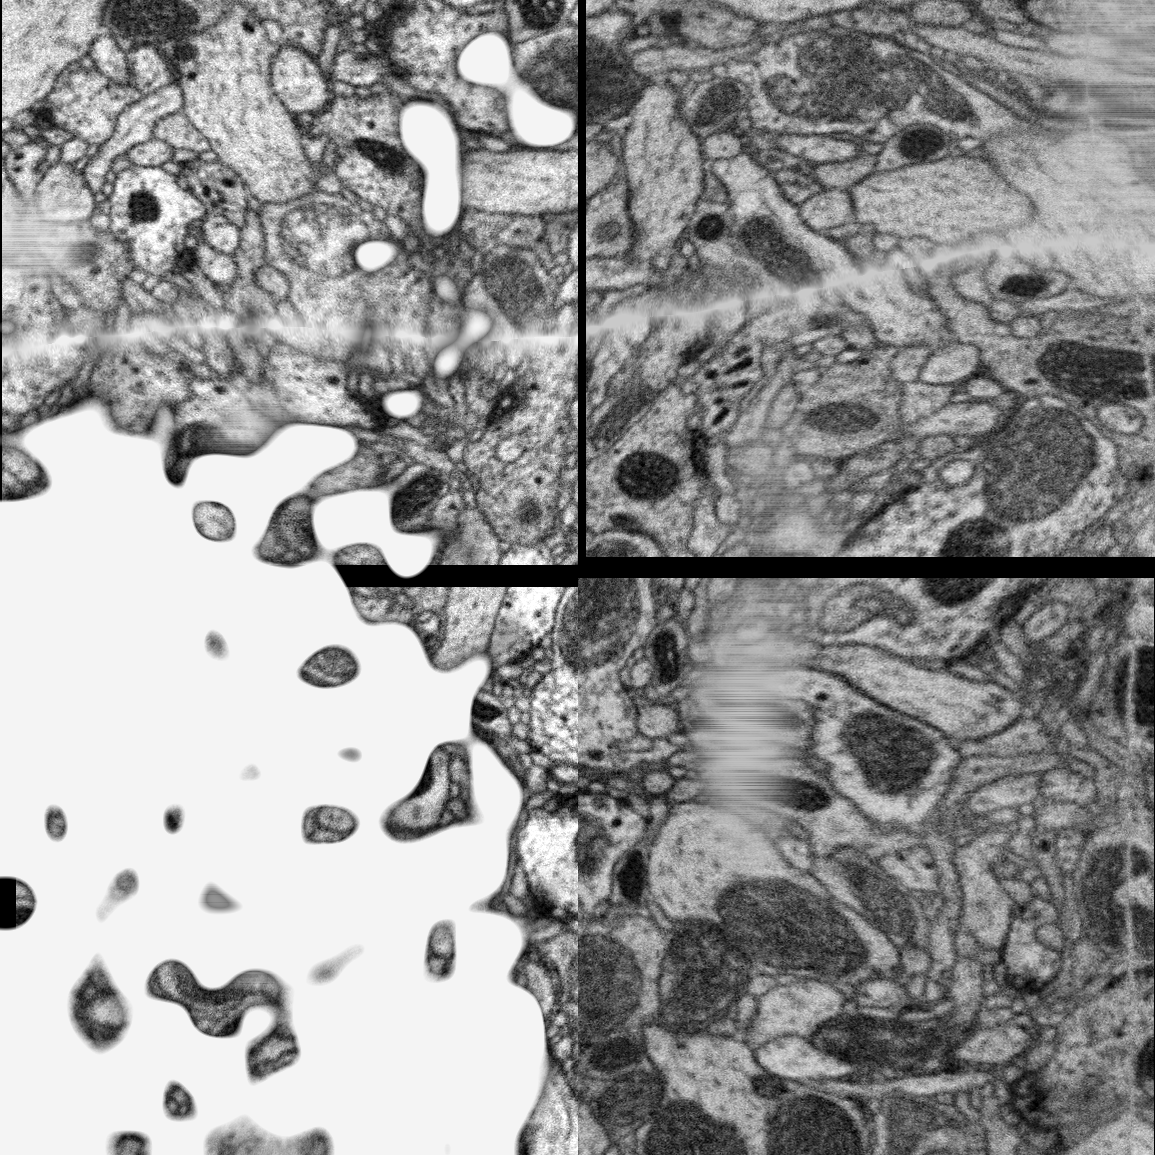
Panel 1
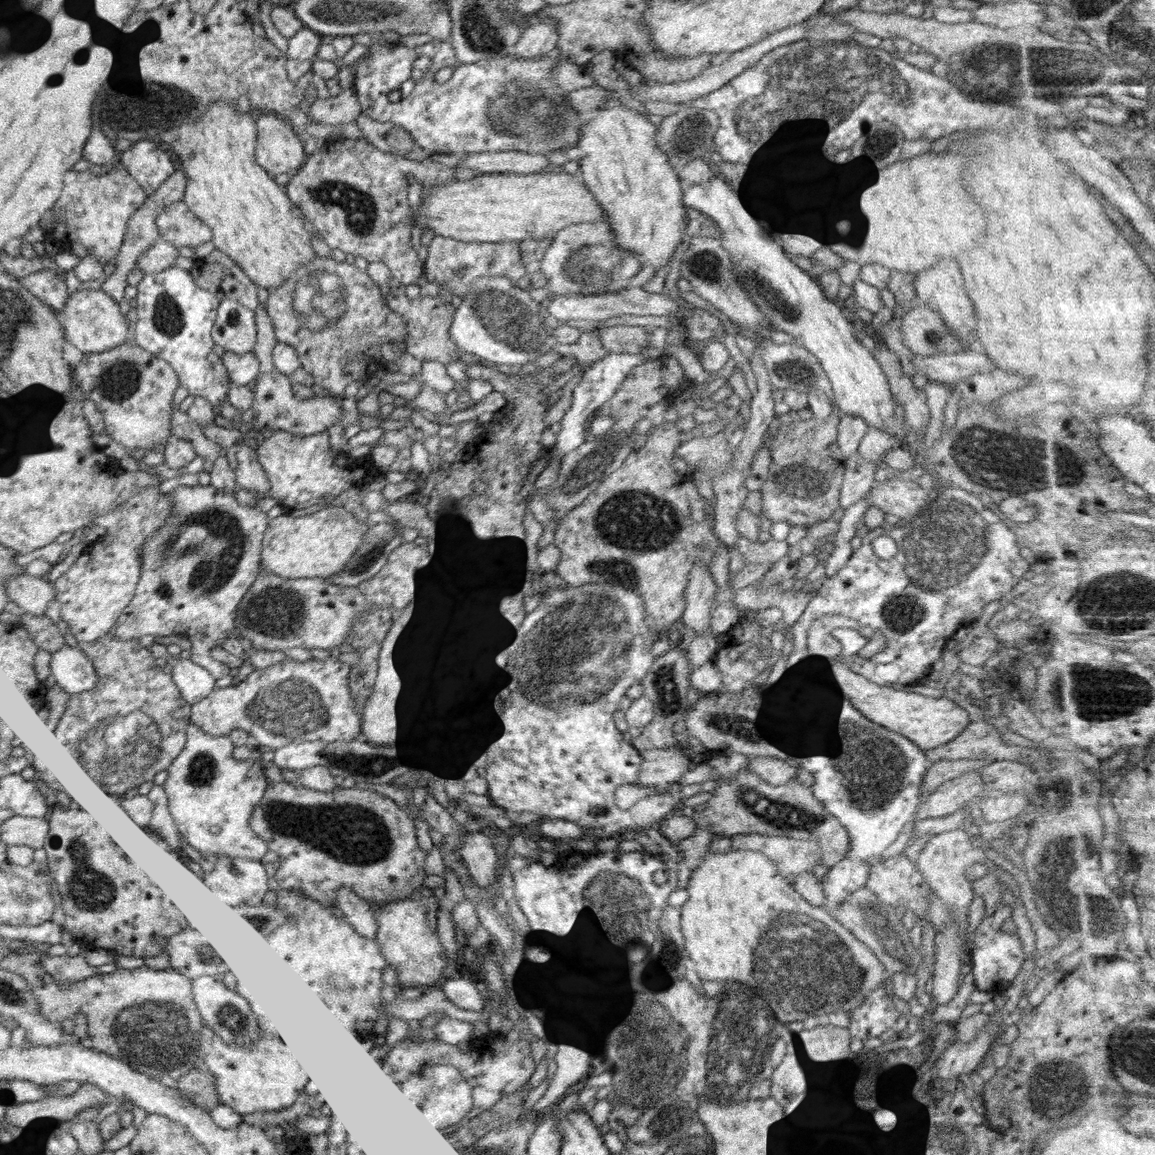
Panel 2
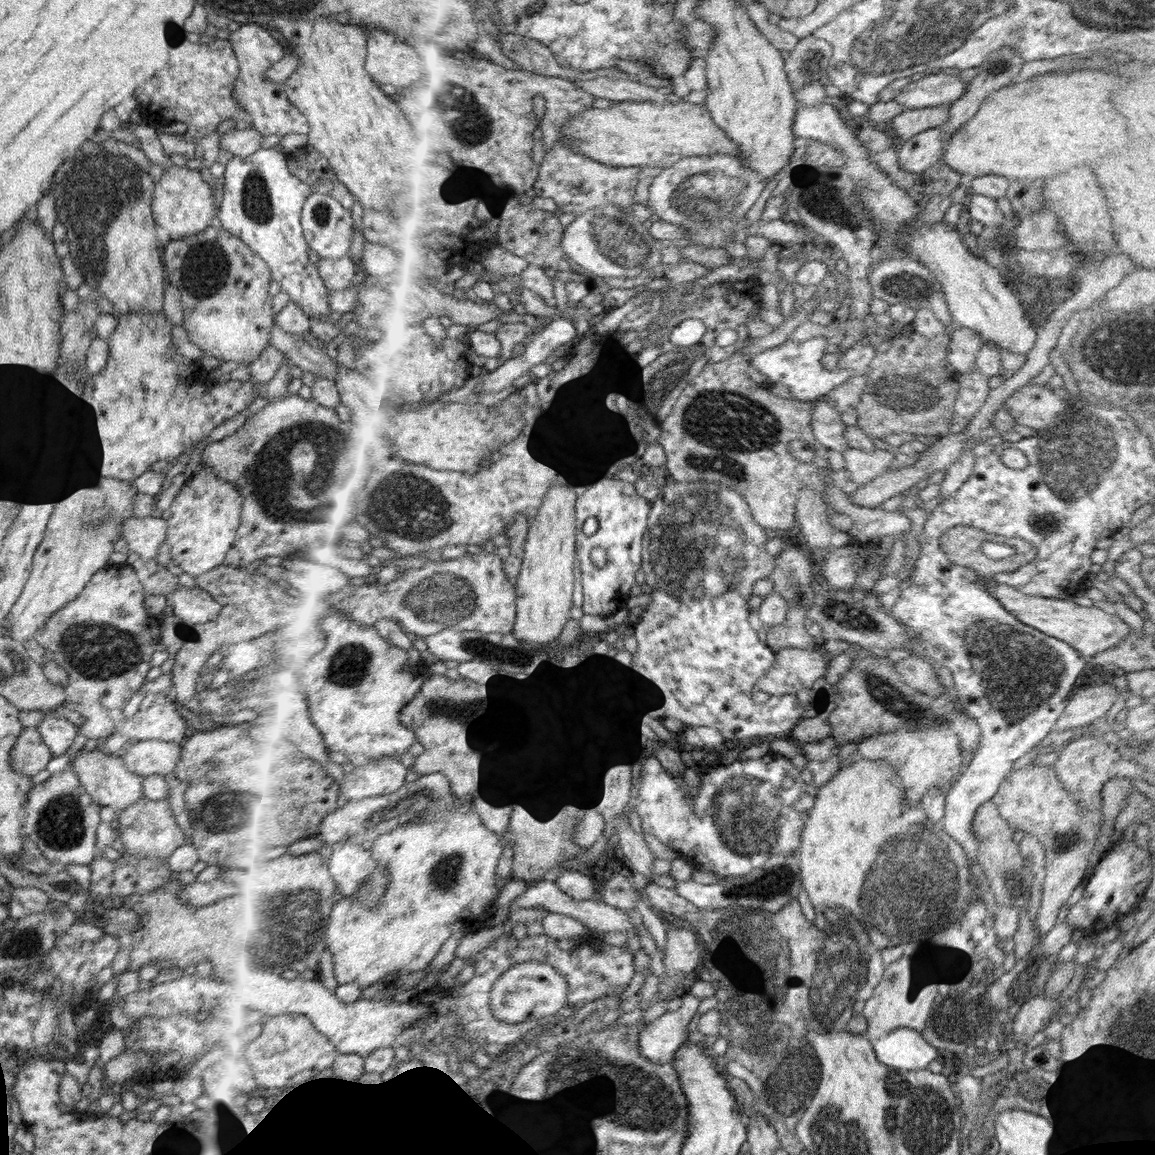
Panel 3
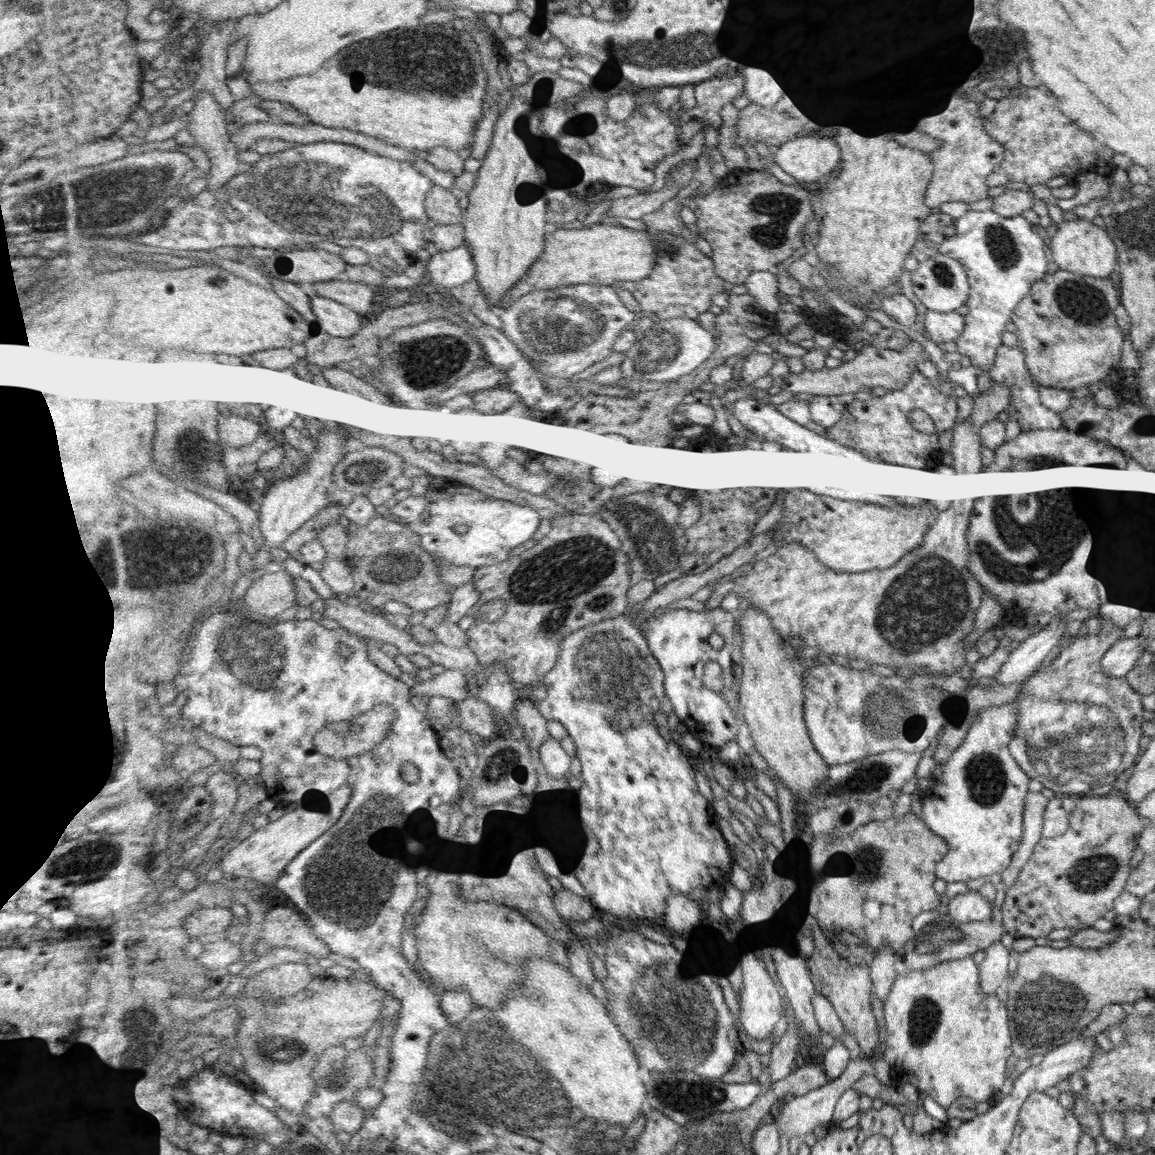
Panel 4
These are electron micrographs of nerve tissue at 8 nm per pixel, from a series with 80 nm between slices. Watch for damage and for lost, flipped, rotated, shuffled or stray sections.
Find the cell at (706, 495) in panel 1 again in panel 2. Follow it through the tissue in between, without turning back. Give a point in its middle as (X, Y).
(700, 592)

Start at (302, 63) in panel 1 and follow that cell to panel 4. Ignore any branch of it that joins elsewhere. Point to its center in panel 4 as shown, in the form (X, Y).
(808, 157)

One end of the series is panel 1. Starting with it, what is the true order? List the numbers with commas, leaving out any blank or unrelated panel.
1, 2, 3, 4

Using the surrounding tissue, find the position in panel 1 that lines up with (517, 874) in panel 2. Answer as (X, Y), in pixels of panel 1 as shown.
(528, 815)

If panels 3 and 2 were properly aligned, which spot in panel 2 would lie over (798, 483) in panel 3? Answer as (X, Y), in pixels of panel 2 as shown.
(695, 585)

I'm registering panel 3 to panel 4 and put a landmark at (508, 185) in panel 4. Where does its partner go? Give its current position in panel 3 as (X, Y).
(737, 49)

